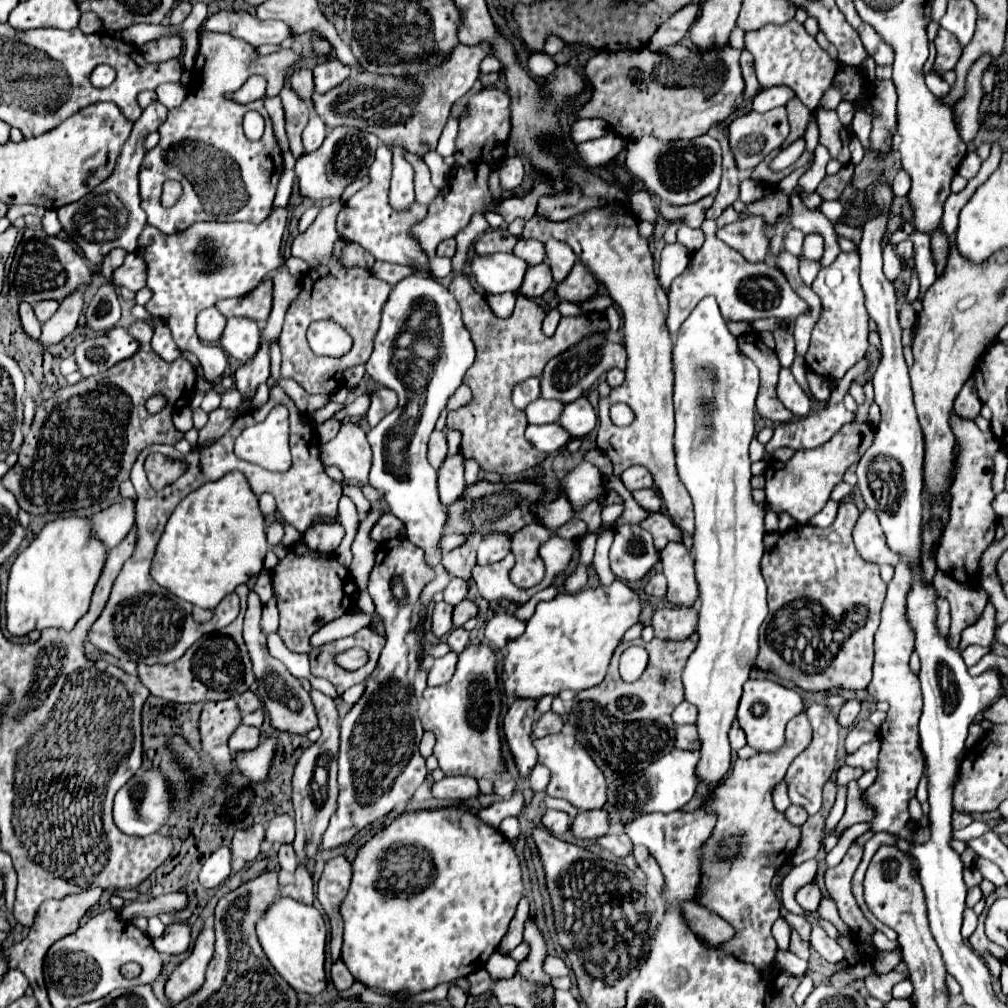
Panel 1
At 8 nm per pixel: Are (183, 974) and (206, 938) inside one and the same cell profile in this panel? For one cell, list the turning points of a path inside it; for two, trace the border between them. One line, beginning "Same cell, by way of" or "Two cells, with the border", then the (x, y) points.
Same cell, by way of (202, 960)

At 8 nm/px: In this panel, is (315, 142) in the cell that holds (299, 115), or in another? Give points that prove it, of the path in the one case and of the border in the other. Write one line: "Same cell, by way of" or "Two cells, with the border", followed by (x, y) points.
Two cells, with the border (305, 153), (302, 141), (302, 133), (305, 129), (305, 126), (307, 126), (307, 124), (309, 123), (310, 115), (313, 112)

